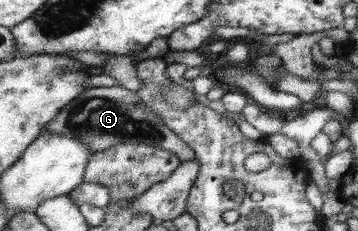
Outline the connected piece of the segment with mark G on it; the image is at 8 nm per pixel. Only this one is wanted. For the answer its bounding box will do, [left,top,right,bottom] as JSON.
[47,85,196,162]

